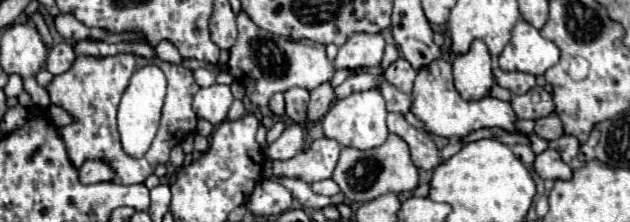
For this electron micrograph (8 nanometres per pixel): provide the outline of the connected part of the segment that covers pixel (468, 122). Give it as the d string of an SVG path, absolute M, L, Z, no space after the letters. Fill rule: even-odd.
M443 59L433 61L429 67L423 67L417 73L415 87L413 87L413 107L411 111L425 123L427 131L441 137L467 137L471 131L477 129L489 129L489 127L501 127L509 133L519 133L515 127L517 115L509 101L501 101L495 97L483 97L479 101L465 101L455 85L451 75L451 65Z

